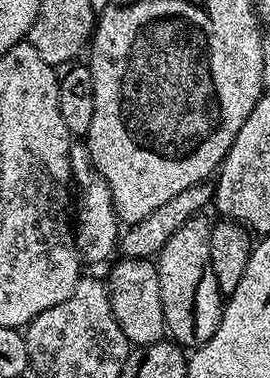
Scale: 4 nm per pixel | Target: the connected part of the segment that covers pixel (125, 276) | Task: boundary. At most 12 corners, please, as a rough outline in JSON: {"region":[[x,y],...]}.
{"region":[[122,256],[110,308],[134,348],[163,341],[157,265]]}

